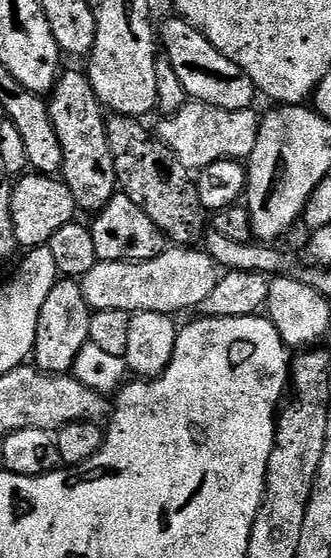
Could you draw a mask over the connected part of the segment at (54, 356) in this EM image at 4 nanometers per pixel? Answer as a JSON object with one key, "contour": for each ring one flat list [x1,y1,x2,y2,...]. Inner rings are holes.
{"contour":[[73,279,58,280,51,295,47,295,47,303,43,303,43,311,39,315,35,350,36,368,50,375,68,374,76,357,83,351,84,345,90,342,89,328,92,318,91,307,83,295,80,284]]}

